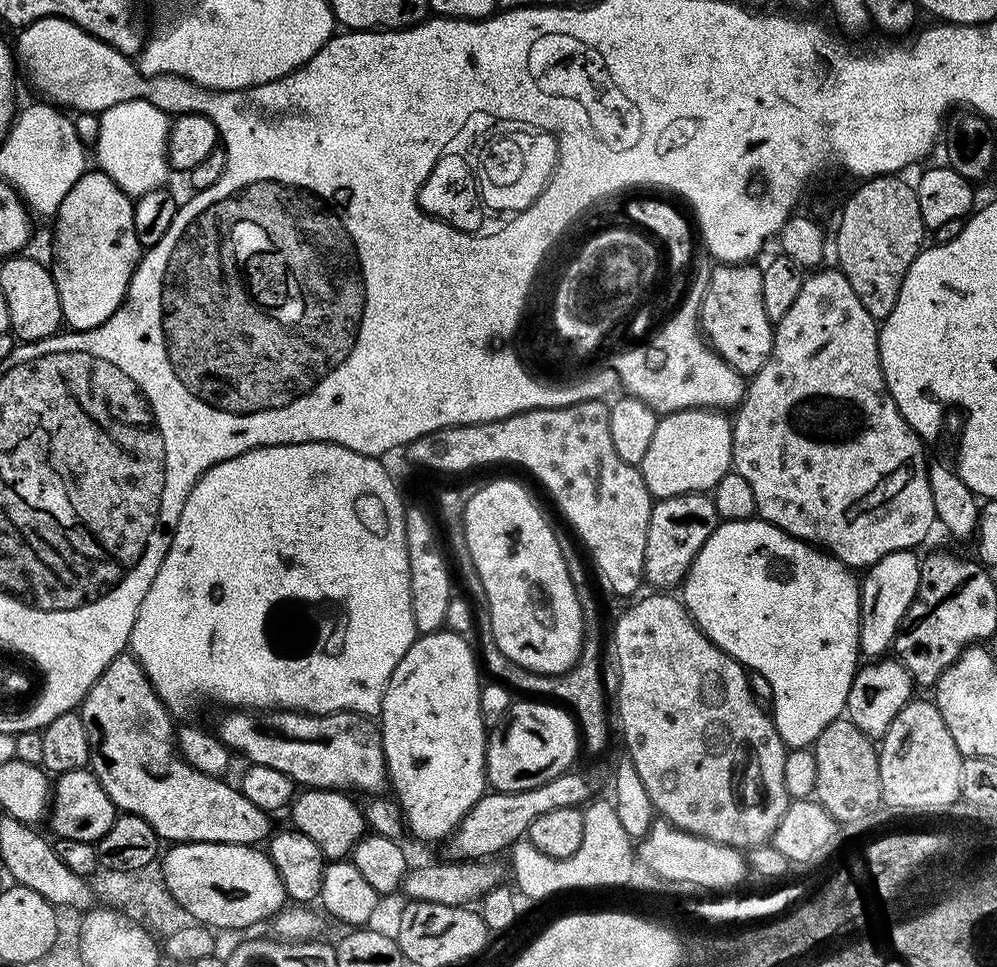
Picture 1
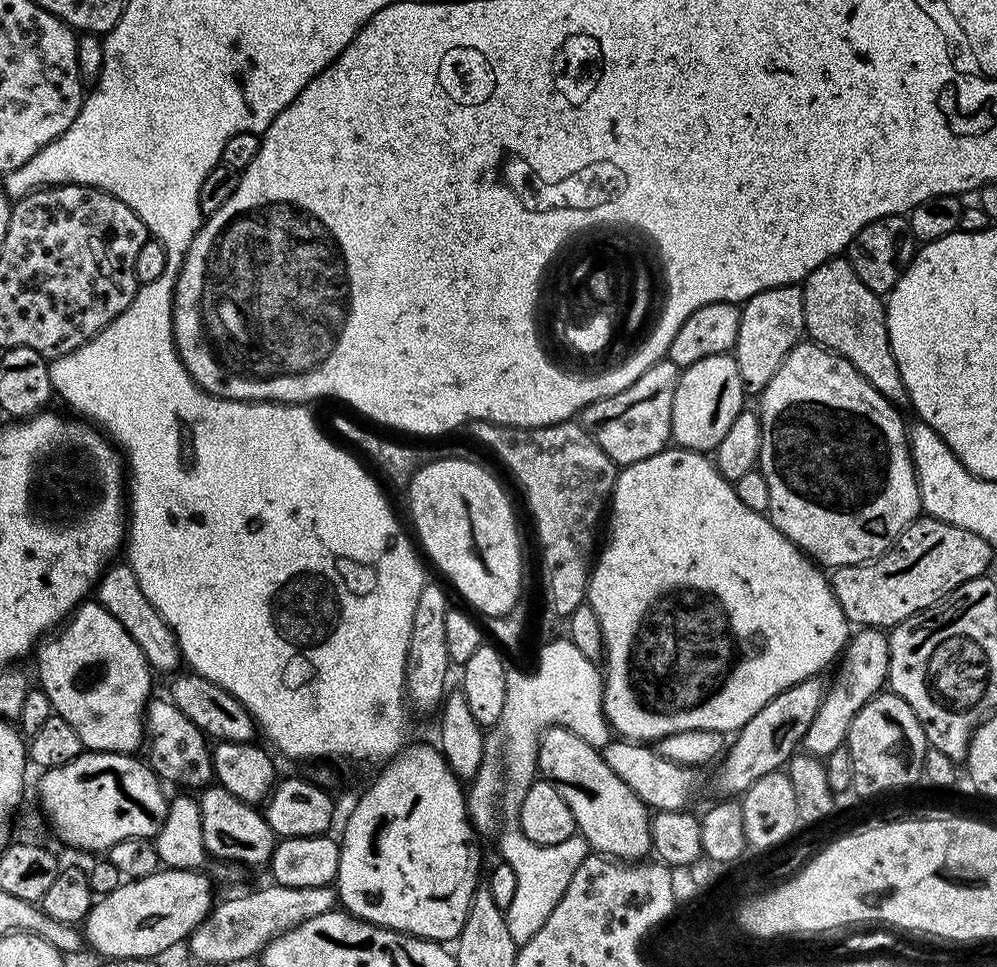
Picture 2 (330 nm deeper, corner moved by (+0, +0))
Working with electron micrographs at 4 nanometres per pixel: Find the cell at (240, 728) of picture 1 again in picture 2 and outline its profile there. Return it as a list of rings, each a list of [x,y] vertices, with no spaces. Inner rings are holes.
[[[109,563],[108,567],[104,569],[104,573],[101,574],[94,589],[95,603],[110,610],[110,614],[114,614],[114,618],[118,618],[118,622],[122,622],[126,634],[130,634],[130,638],[134,638],[134,642],[138,642],[138,650],[142,650],[142,654],[148,660],[149,668],[157,673],[175,673],[181,667],[182,657],[174,630],[164,621],[162,614],[158,614],[158,610],[154,610],[150,598],[146,598],[146,594],[142,594],[140,579],[134,574],[131,563],[116,563]]]

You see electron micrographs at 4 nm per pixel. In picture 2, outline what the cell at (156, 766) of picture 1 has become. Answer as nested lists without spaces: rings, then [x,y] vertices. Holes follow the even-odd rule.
[[[95,602],[75,605],[74,611],[63,621],[60,630],[57,636],[50,637],[45,644],[43,641],[34,652],[36,676],[40,679],[37,680],[38,686],[46,698],[50,698],[53,713],[66,718],[66,722],[74,726],[78,738],[82,738],[85,749],[89,752],[135,753],[135,748],[139,744],[141,747],[146,740],[146,713],[148,701],[153,695],[152,676],[154,677],[153,669],[148,667],[148,660],[142,650],[138,650],[138,642],[126,634],[122,622],[118,622],[110,610]]]

